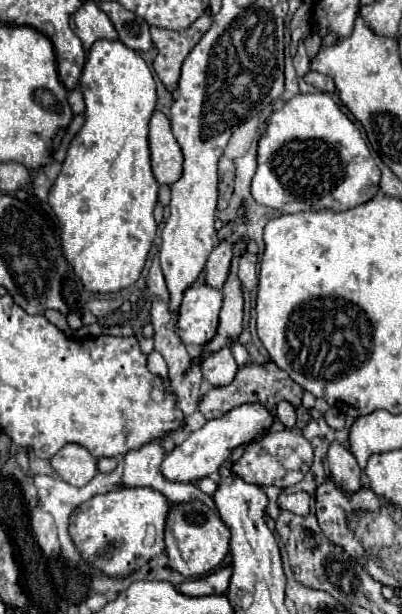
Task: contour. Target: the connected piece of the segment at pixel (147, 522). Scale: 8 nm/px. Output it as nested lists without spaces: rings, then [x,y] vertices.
[[[123,487],[121,490],[113,490],[109,494],[99,494],[97,498],[91,498],[89,502],[83,502],[71,516],[69,534],[73,538],[73,544],[81,552],[81,556],[95,568],[103,570],[107,576],[129,576],[137,568],[141,568],[145,562],[149,562],[153,556],[165,552],[165,514],[169,514],[169,502],[167,498],[148,487]]]

